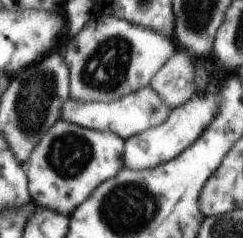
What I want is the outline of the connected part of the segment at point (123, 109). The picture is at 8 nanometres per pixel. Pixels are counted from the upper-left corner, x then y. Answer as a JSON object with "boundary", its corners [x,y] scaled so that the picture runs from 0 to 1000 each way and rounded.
{"boundary":[[[617,357],[580,366],[556,387],[519,395],[481,429],[366,429],[288,412],[255,462],[263,508],[296,513],[395,550],[465,550],[502,588],[597,555],[609,538],[654,529],[691,487],[700,462],[663,420],[658,399]]]}

